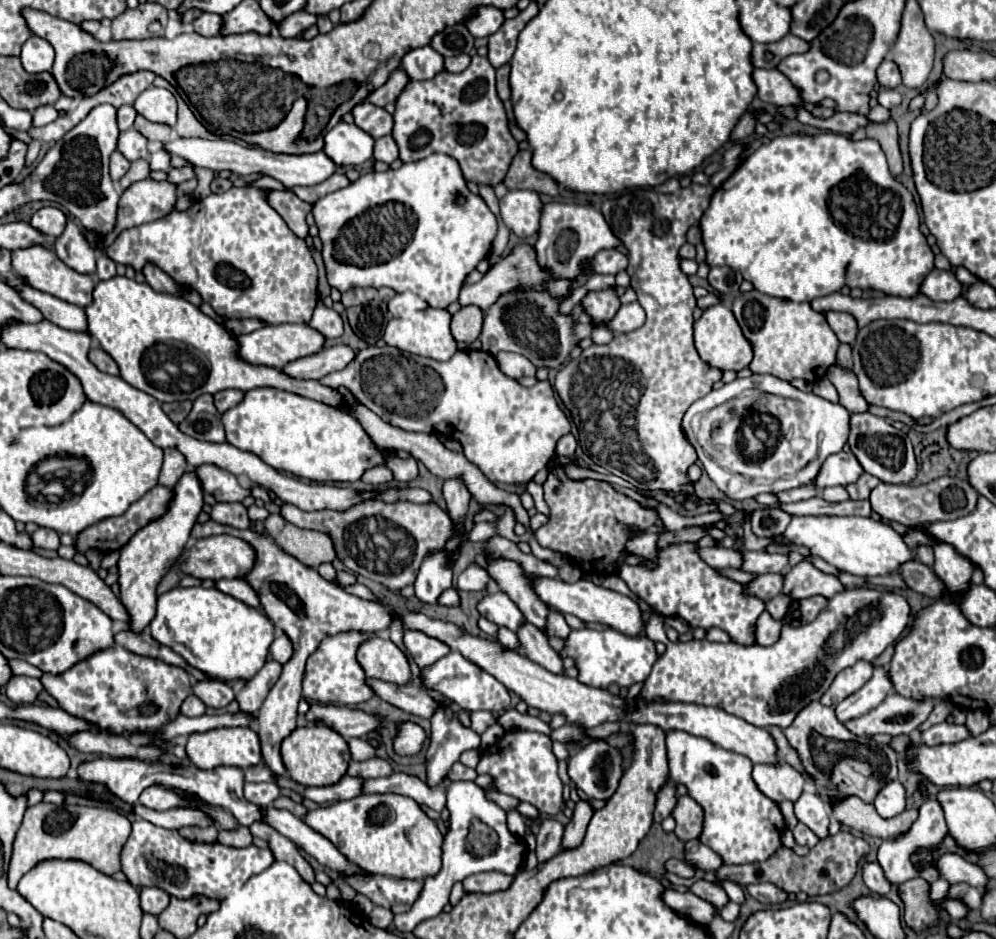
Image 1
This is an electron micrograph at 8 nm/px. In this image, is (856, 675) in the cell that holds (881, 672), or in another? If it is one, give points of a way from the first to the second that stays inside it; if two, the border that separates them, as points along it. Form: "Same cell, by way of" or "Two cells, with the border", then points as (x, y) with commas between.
Two cells, with the border (835, 707), (838, 707), (842, 700), (852, 696), (854, 692), (858, 692), (870, 680), (873, 674), (873, 667)

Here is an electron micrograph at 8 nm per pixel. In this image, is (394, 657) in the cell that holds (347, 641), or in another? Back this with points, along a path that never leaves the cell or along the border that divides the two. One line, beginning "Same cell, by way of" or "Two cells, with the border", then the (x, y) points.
Two cells, with the border (367, 678), (364, 669), (360, 666), (360, 662), (358, 662), (357, 655), (358, 648), (366, 640), (369, 640), (371, 635)

